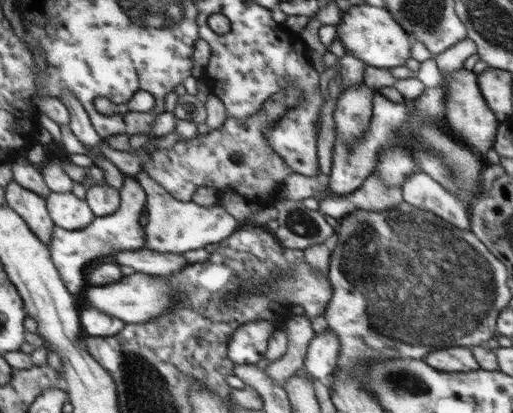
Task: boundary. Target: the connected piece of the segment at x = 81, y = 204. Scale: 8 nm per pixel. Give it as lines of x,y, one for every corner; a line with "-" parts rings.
52,192
46,197
46,206
54,224
69,231
83,230
96,218
89,204
72,192

